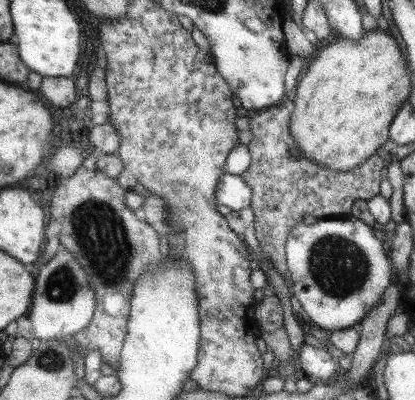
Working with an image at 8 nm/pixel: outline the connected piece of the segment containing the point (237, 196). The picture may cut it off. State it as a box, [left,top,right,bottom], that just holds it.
[217,172,251,210]

